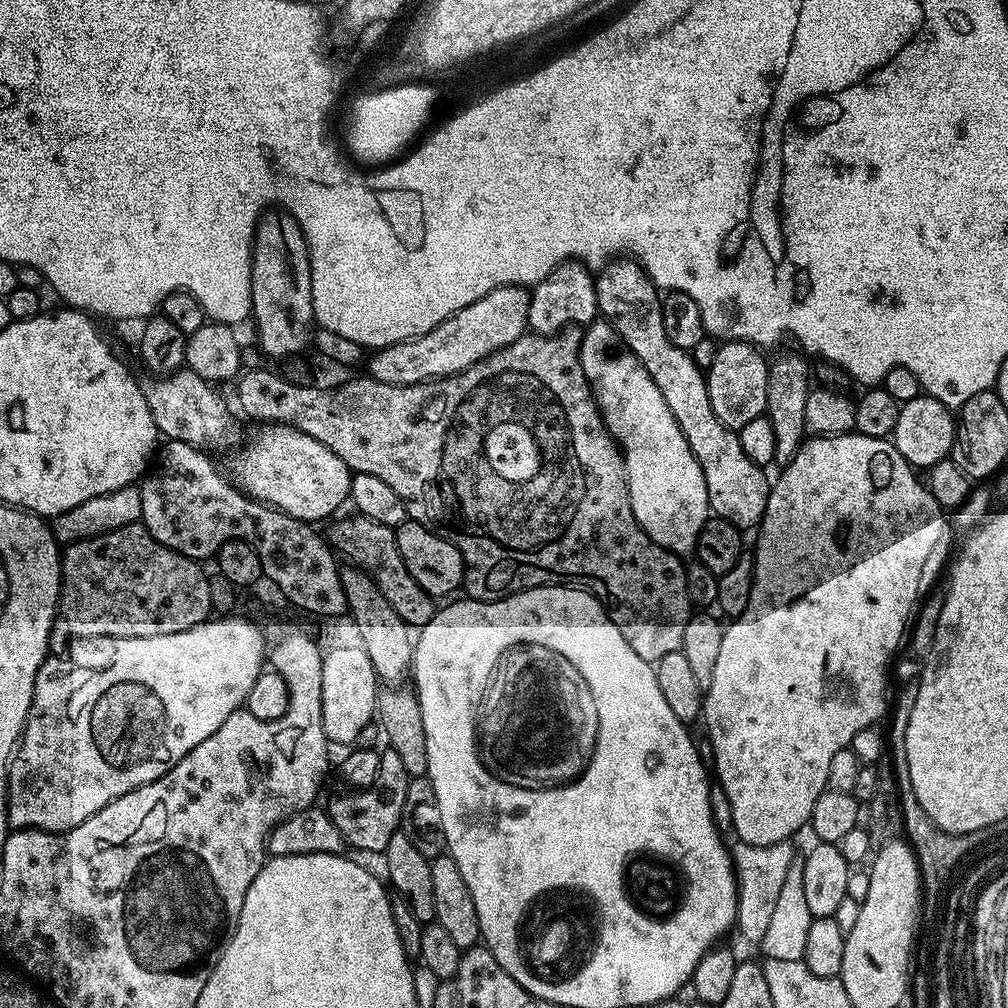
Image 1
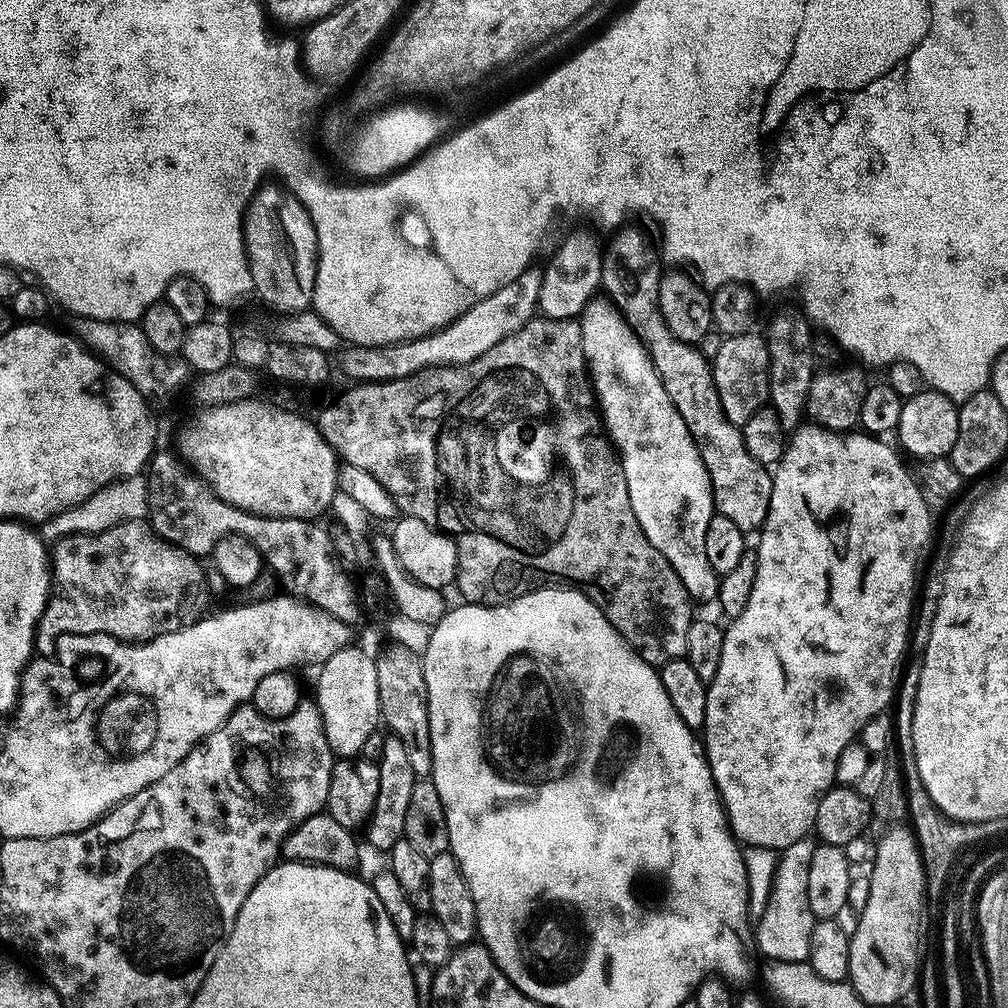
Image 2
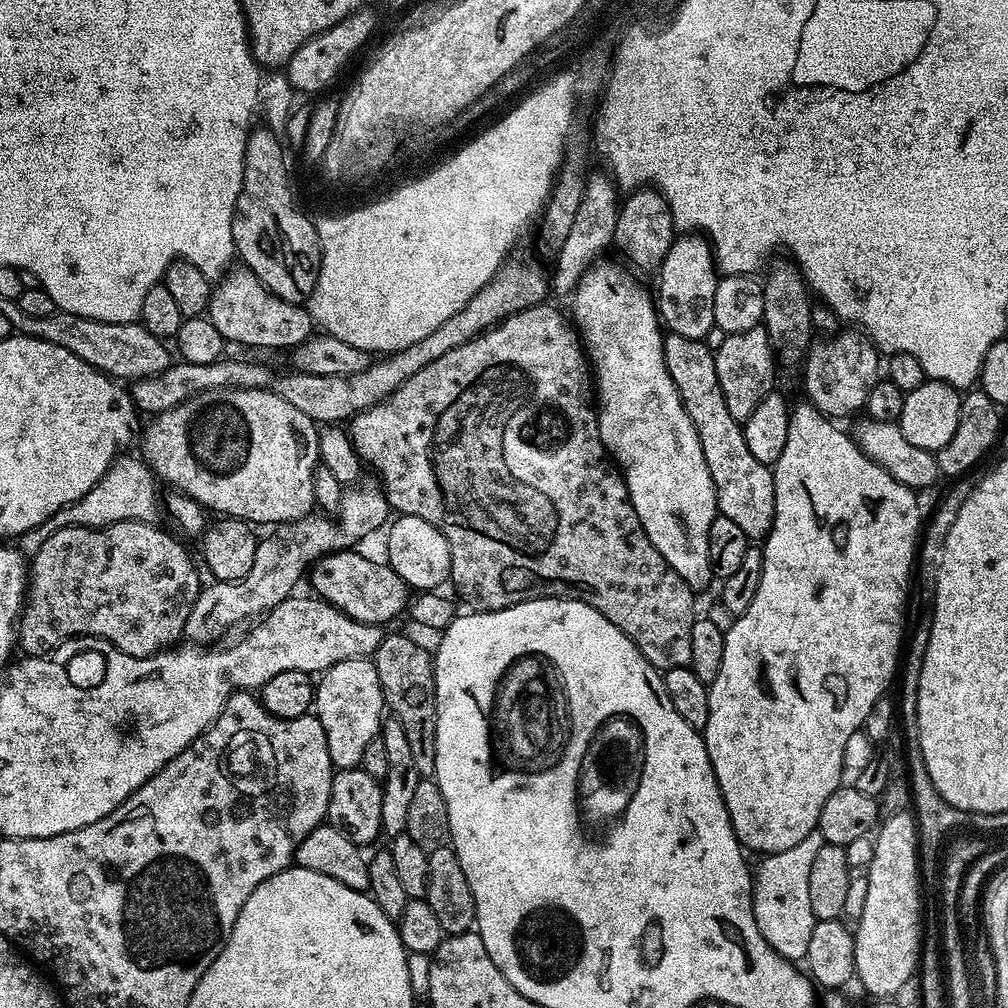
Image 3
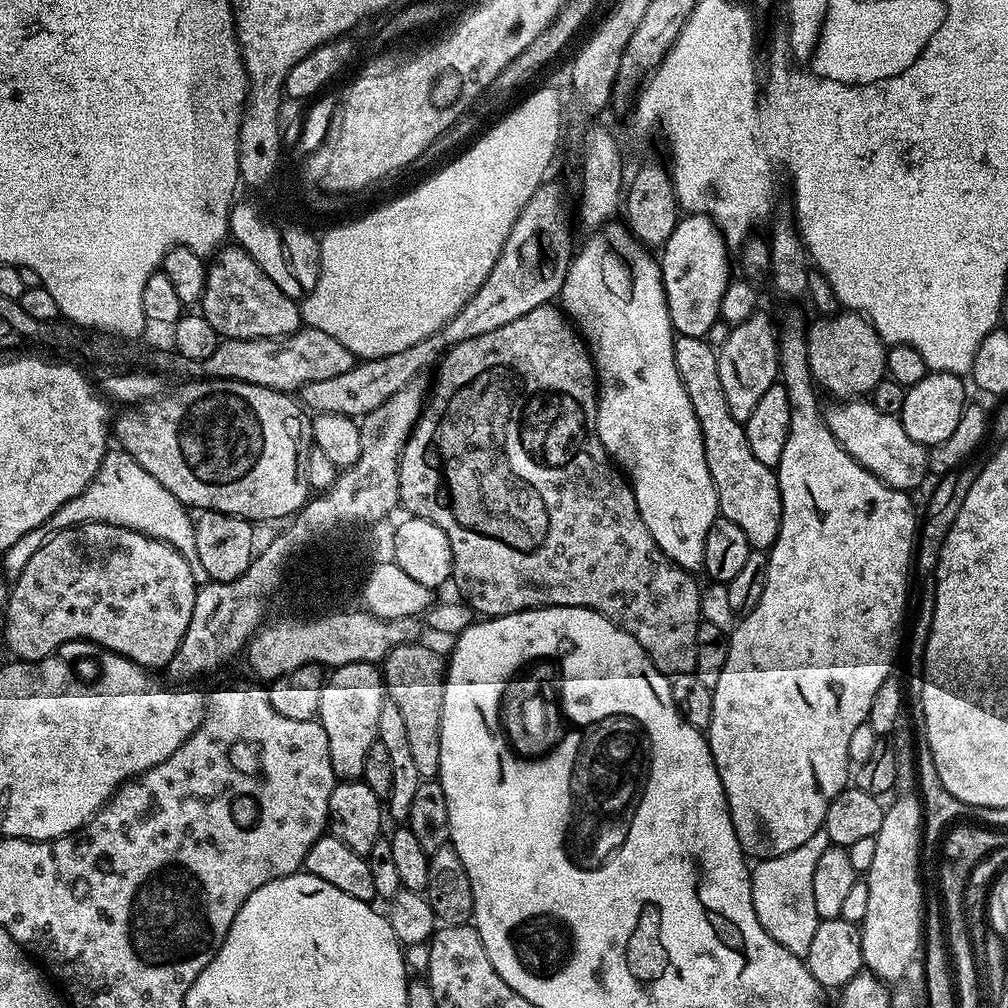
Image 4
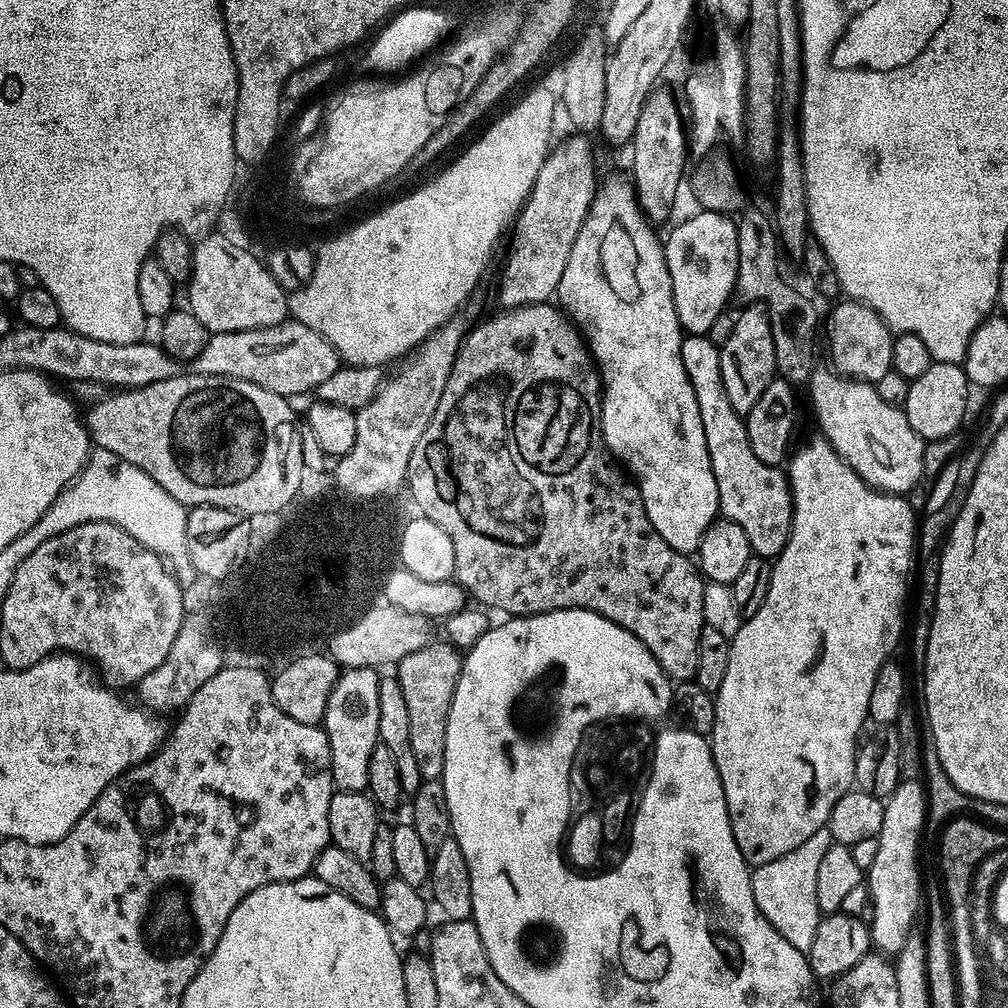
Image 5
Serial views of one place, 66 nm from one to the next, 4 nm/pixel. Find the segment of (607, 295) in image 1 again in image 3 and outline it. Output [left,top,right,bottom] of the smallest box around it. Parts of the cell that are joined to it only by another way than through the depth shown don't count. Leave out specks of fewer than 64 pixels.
[612,186,774,542]

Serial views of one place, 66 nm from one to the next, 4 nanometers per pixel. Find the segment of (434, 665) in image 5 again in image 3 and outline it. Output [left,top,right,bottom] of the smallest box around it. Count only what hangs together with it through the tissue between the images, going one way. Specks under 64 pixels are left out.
[374,632,436,778]

